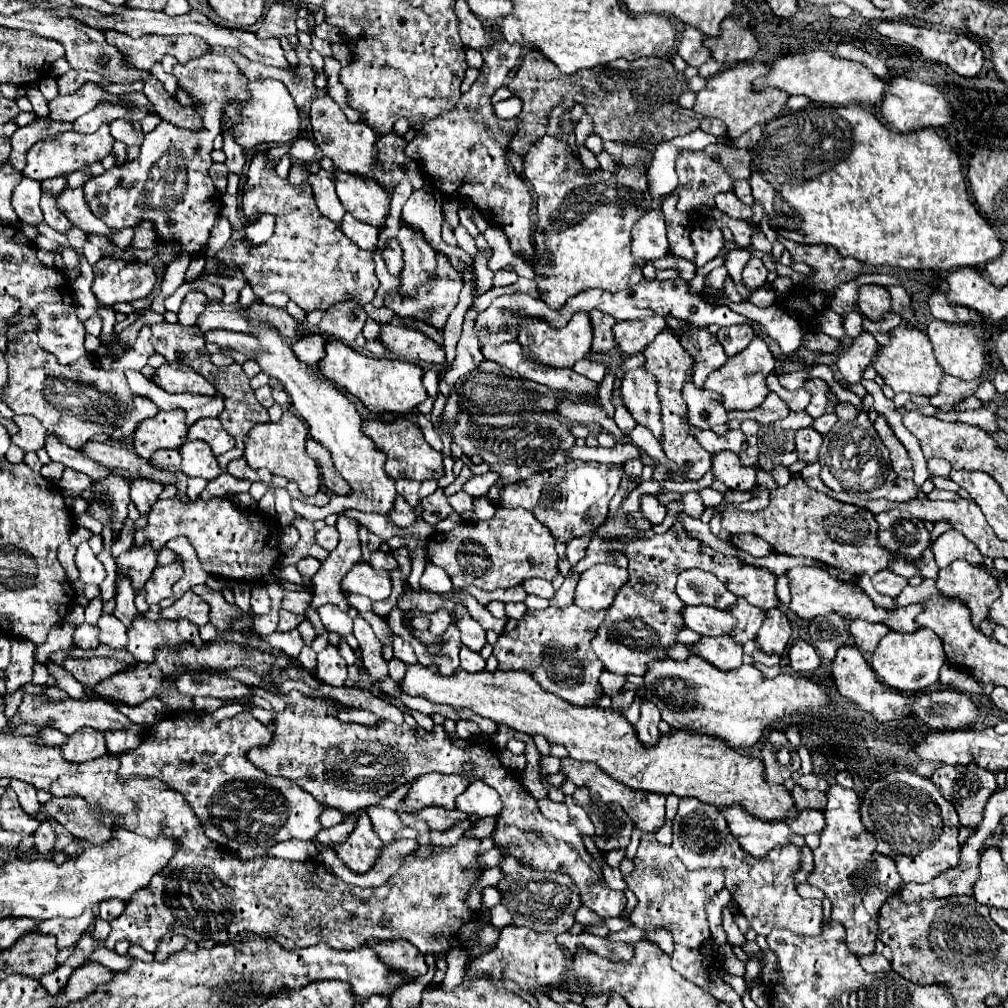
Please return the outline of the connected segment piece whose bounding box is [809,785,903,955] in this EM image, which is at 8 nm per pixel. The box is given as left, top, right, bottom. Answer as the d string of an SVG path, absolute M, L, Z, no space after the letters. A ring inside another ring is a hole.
M833 785L827 791L825 829L821 833L821 845L813 851L815 867L809 875L809 883L819 887L833 903L831 919L845 927L847 949L855 955L873 953L877 939L877 919L883 901L893 895L893 885L901 885L901 877L891 857L877 853L873 835L865 829L859 815L859 797L853 789Z

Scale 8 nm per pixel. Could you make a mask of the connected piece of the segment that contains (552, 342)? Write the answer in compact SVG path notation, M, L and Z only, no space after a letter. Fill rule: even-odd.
M585 311L575 313L571 317L571 321L561 329L555 329L553 325L549 325L547 321L541 321L539 317L527 317L527 315L523 317L523 315L517 315L517 313L513 313L513 317L517 317L519 327L521 327L519 337L517 337L519 343L529 349L527 351L529 357L535 357L543 365L549 365L549 367L573 367L591 349L593 325L591 325L589 313L585 313Z

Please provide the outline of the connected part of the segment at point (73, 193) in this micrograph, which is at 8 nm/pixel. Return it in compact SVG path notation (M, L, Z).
M67 187L59 195L59 205L61 205L61 211L69 217L69 221L73 225L81 227L87 235L105 235L105 237L111 237L111 235L117 233L115 229L107 227L99 217L93 215L93 211L89 209L89 205L87 205L81 189Z

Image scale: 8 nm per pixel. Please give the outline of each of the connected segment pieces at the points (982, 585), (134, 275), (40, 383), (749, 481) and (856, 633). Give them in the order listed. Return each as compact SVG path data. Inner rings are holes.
M961 559L939 571L937 589L945 595L961 597L961 601L971 609L973 625L979 625L989 617L993 601L1001 595L999 579L993 573Z
M103 257L93 265L93 271L93 293L103 305L145 299L151 295L157 283L155 269L149 263L141 261Z
M143 327L133 347L113 361L111 371L105 371L100 362L93 363L87 357L69 365L59 365L55 357L39 347L35 332L22 333L7 344L5 357L9 379L3 391L3 401L13 409L13 413L35 415L49 433L59 435L59 439L73 449L83 447L83 443L97 433L127 437L143 419L157 415L159 409L147 397L133 397L123 371L141 369L153 353L155 349L149 341L149 327Z
M725 451L713 455L713 473L733 491L751 491L757 487L759 467L745 467L741 465L739 455L735 455L733 451Z
M853 619L849 623L849 631L855 637L855 643L861 651L873 653L873 649L877 649L877 645L879 645L881 637L885 633L889 633L891 629L885 623L869 623L863 619Z

